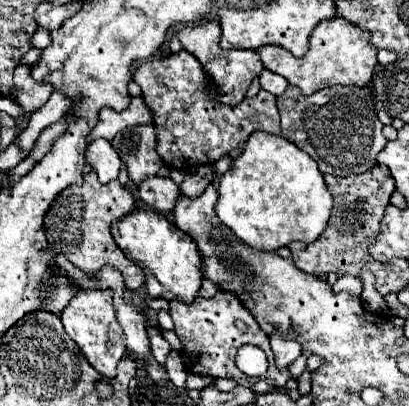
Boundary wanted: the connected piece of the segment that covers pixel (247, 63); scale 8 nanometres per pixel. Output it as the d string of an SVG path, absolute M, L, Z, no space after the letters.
M216 19L208 21L208 23L198 23L194 27L184 25L178 33L178 39L182 43L182 47L190 53L194 53L198 57L198 61L204 65L206 73L212 77L212 81L216 83L216 87L222 93L222 101L224 103L240 103L250 87L250 81L262 73L264 65L258 57L258 53L254 49L244 49L244 51L224 51L218 45L220 39L220 23Z

